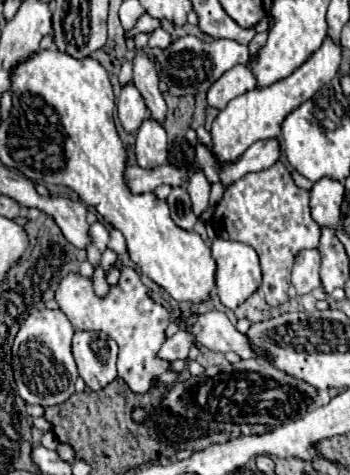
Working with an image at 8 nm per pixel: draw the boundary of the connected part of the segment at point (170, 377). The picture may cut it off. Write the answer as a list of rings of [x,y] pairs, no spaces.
[[[122,266],[120,280],[116,286],[110,286],[106,296],[98,296],[92,286],[92,278],[82,274],[66,274],[56,288],[56,302],[60,310],[70,318],[76,330],[100,330],[108,334],[120,346],[118,354],[118,376],[128,382],[128,388],[138,394],[146,394],[154,384],[172,386],[180,374],[172,370],[172,362],[158,358],[158,350],[166,340],[168,310],[154,302],[148,294],[148,288],[142,284],[134,268]]]

